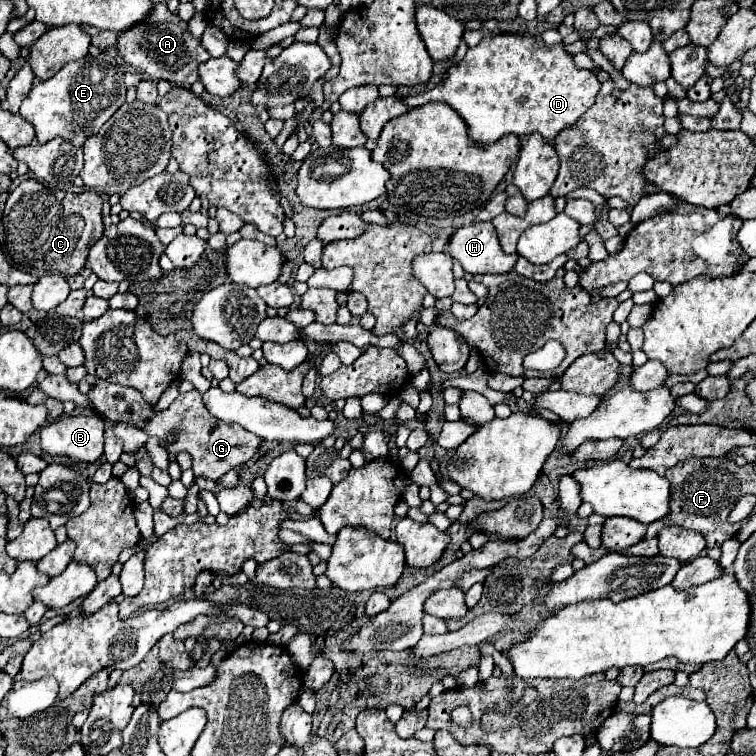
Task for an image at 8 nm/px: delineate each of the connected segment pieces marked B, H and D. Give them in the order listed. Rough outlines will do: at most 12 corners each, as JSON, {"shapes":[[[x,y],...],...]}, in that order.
{"shapes":[[[62,417],[42,427],[42,451],[96,461],[104,419]],[[490,221],[460,227],[448,255],[470,273],[506,273]],[[484,37],[430,91],[480,145],[548,143],[600,83],[562,45]]]}

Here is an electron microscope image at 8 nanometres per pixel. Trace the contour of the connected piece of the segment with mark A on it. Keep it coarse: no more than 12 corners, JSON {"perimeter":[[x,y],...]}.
{"perimeter":[[164,3],[116,51],[146,79],[196,83],[208,51]]}

